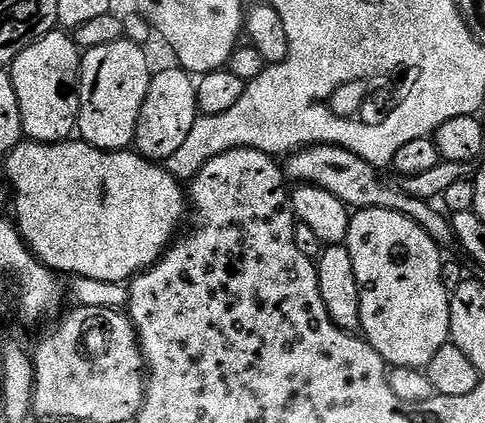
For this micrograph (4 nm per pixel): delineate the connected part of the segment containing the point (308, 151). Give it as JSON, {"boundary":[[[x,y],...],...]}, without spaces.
{"boundary":[[[309,145],[291,154],[287,161],[286,177],[289,182],[322,187],[322,191],[338,195],[338,199],[342,199],[342,203],[346,203],[352,211],[358,209],[398,211],[423,227],[426,235],[430,235],[430,239],[434,239],[436,245],[447,247],[448,244],[453,244],[452,222],[439,208],[435,209],[437,206],[433,202],[411,197],[400,187],[391,189],[376,174],[379,173],[377,166],[368,165],[358,155],[354,155],[354,151],[343,149],[340,145]]]}

